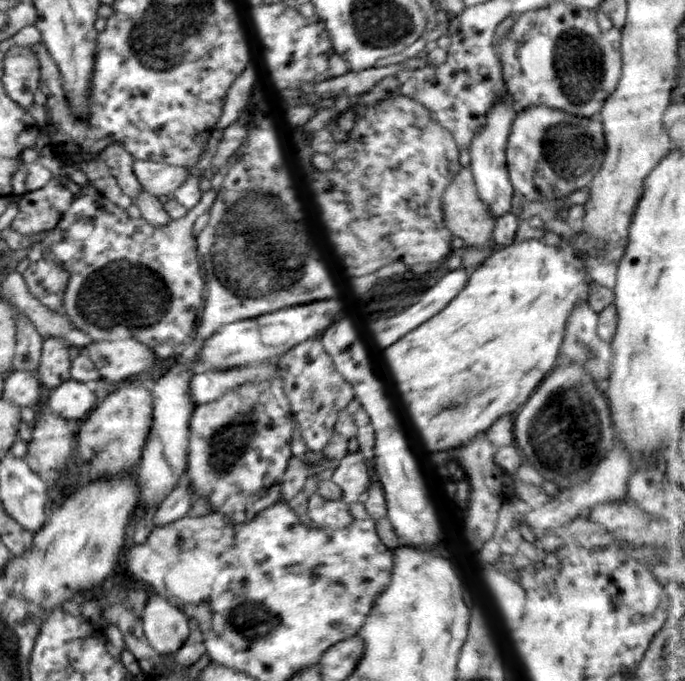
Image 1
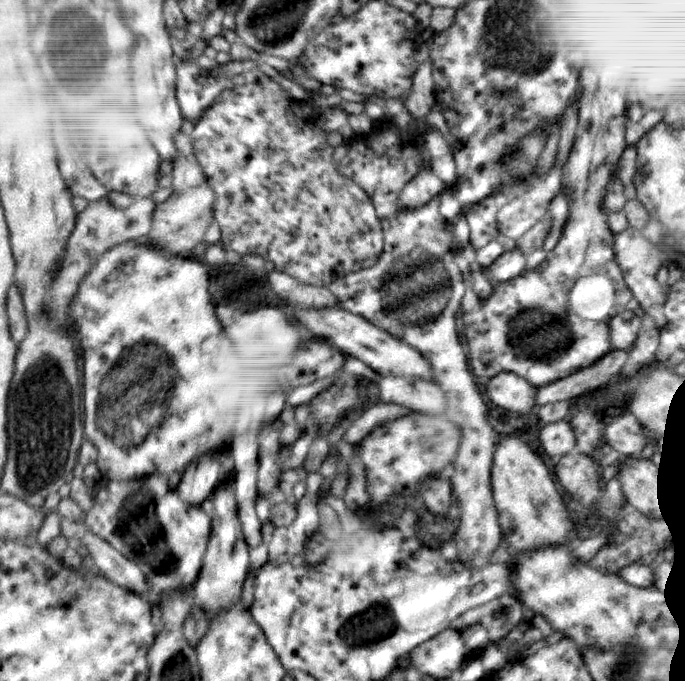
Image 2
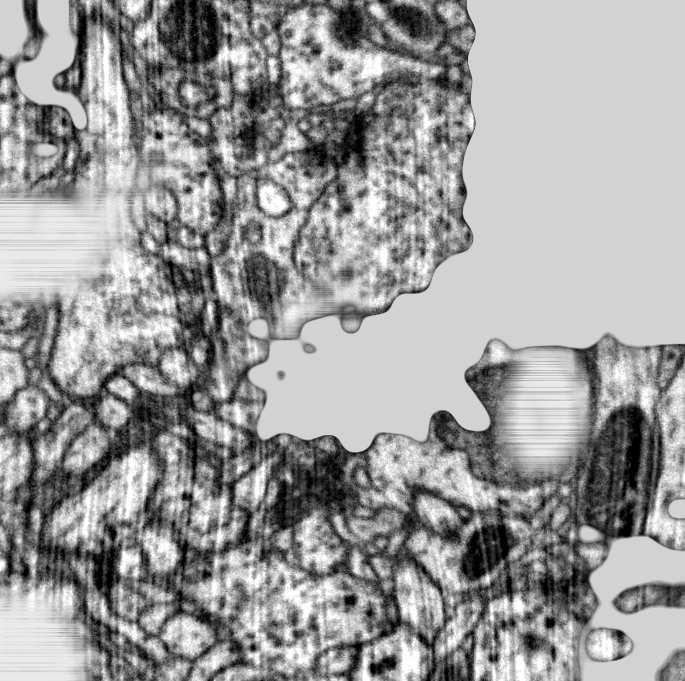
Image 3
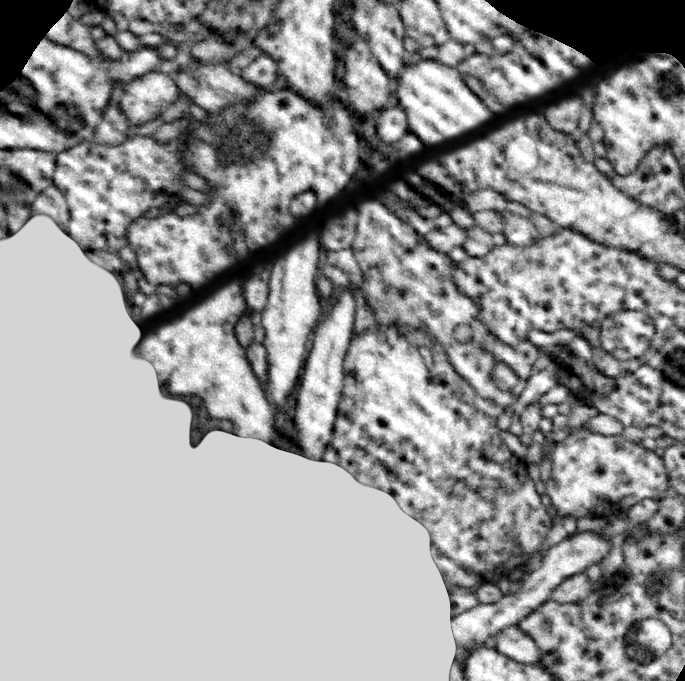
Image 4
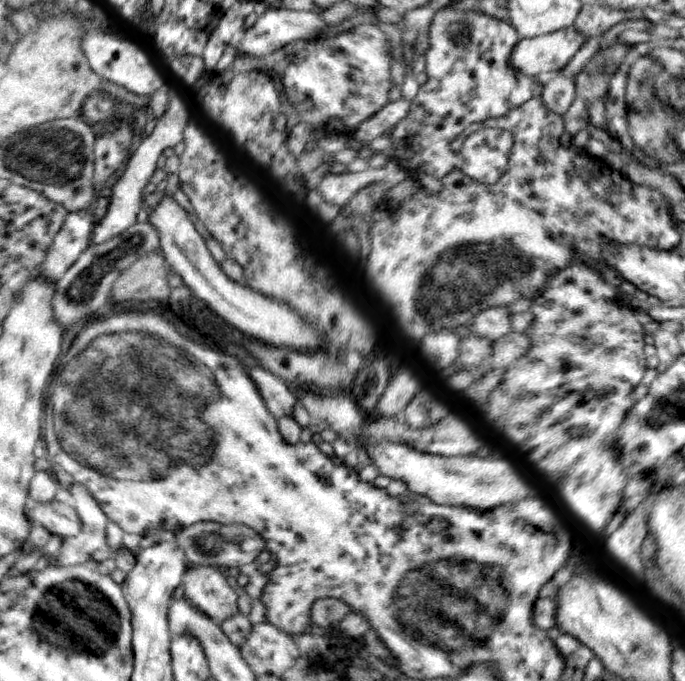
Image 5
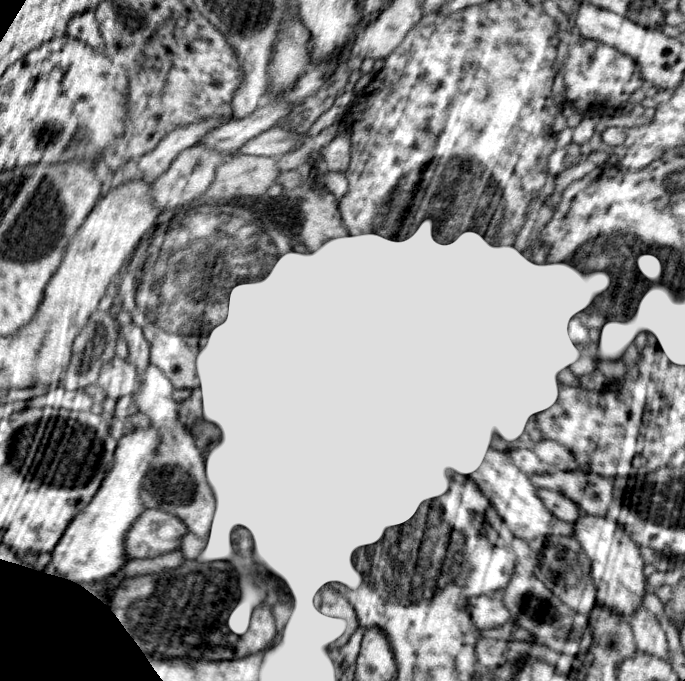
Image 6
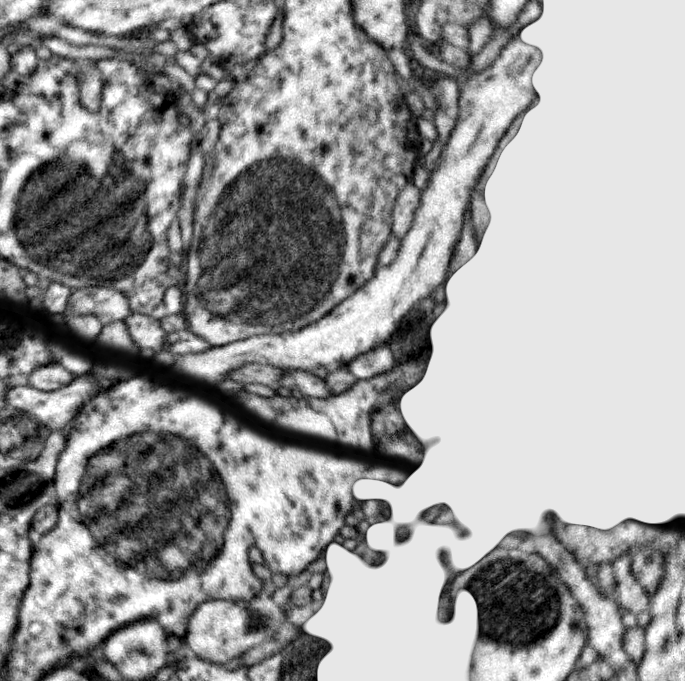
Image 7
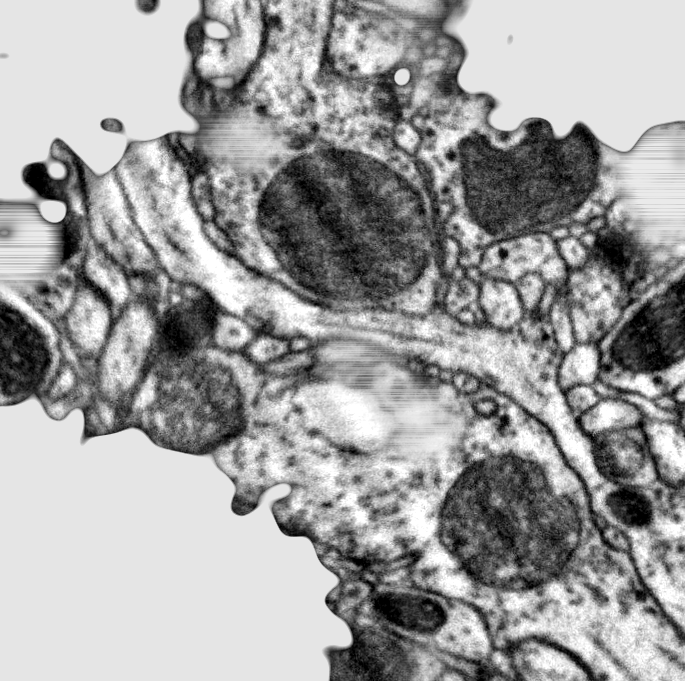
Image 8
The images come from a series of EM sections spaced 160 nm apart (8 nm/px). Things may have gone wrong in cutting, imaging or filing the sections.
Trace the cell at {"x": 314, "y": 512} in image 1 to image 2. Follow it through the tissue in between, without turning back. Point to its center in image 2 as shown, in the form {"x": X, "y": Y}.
{"x": 287, "y": 544}

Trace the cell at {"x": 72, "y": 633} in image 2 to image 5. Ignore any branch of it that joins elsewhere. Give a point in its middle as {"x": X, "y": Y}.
{"x": 66, "y": 645}

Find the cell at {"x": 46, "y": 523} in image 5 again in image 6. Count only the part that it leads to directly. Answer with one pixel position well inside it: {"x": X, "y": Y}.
{"x": 120, "y": 380}

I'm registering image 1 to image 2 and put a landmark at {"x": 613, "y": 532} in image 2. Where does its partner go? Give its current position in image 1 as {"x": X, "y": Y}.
{"x": 13, "y": 502}

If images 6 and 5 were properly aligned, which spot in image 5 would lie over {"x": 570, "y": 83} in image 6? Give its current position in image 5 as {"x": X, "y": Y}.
{"x": 304, "y": 104}

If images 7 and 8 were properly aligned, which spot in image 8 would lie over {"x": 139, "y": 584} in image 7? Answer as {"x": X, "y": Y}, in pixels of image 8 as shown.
{"x": 537, "y": 594}

